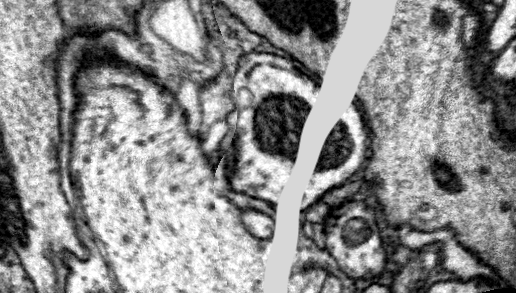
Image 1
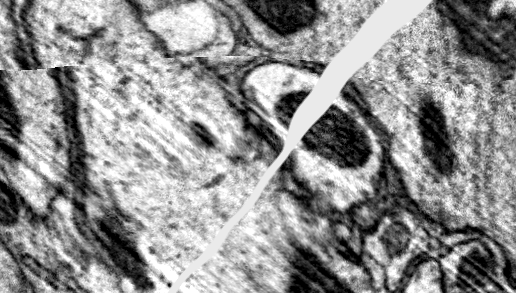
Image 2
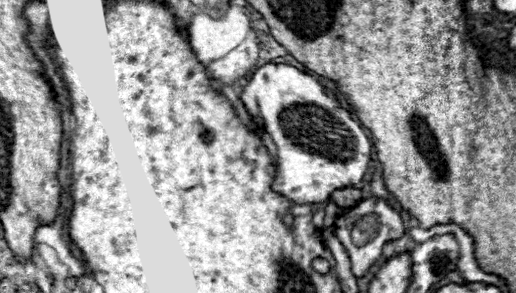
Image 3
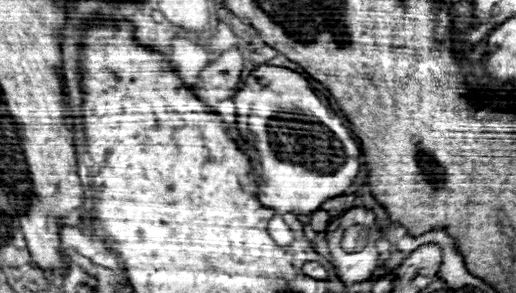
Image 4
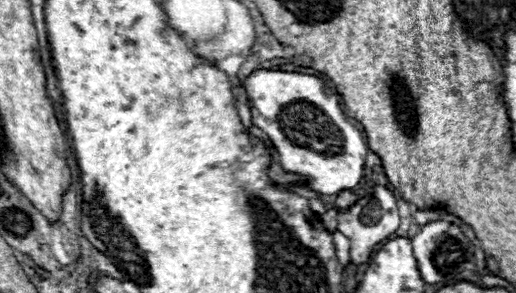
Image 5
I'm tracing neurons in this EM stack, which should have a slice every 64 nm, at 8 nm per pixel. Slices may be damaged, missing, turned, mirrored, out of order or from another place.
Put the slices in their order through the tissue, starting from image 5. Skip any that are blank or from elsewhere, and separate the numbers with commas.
5, 2, 3, 4, 1

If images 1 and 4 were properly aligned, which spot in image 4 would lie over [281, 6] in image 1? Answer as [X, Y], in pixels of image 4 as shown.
[295, 22]

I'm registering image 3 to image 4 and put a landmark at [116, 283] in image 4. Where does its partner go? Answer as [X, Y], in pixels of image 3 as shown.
[89, 289]

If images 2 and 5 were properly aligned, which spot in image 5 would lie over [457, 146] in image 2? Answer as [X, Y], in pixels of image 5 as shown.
[430, 133]

